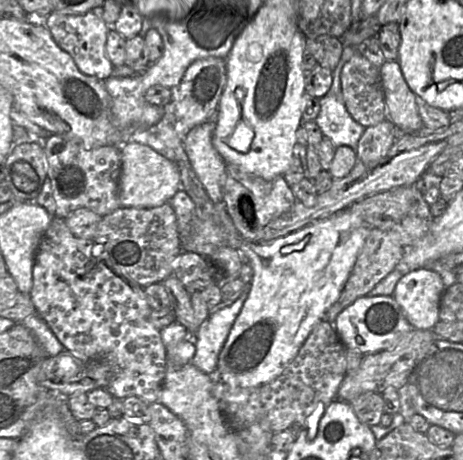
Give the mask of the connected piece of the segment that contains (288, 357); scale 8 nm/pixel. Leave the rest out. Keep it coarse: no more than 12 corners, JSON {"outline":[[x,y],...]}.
{"outline":[[349,210],[239,248],[248,297],[216,374],[259,388],[338,300],[367,226]]}

